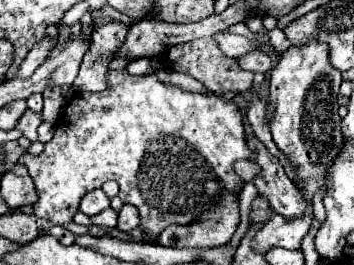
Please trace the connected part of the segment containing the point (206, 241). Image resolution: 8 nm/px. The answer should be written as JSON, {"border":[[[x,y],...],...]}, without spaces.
{"border":[[[225,193],[221,205],[205,211],[205,215],[201,215],[197,223],[191,223],[185,227],[171,225],[159,235],[157,243],[163,247],[181,247],[181,249],[215,249],[225,245],[233,237],[237,225],[239,225],[239,201],[231,193]]]}

